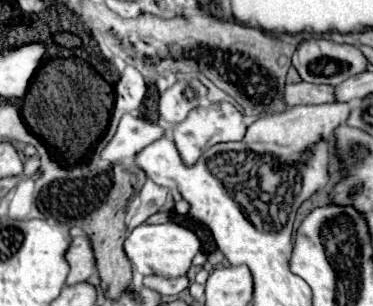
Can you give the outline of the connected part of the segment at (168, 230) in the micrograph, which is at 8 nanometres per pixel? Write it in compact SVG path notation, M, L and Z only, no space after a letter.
M171 218L168 223L148 223L147 219L144 225L136 227L128 235L124 249L126 249L126 255L132 263L132 267L138 273L162 275L162 277L174 279L174 277L182 277L188 273L194 255L200 251L200 239L196 237L194 231L173 222Z

